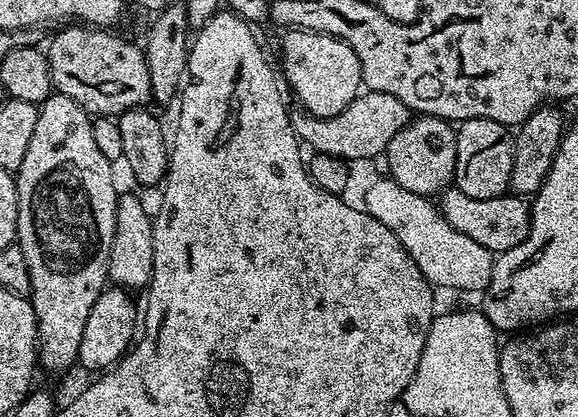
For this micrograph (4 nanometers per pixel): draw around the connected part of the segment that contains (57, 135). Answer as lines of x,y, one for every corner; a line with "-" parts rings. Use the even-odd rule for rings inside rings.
53,93
49,99
39,104
38,125
34,125
34,137
30,137
30,146
26,148
26,157
16,172
16,192
18,193
18,225
16,226
16,243
22,249
22,257
26,257
26,265
30,269
30,285
32,293
30,302
36,314
36,333
38,336
38,363
41,368
48,371
64,371
71,363
77,362
82,341
82,329
86,329
86,321
90,317
90,309
94,309
94,301
106,290
108,278
108,258
110,257
110,245
116,236
116,179
112,176
113,160
102,157
98,145
94,145
94,133
92,132
92,119
87,111
78,105
78,101
70,101
70,97
59,93

